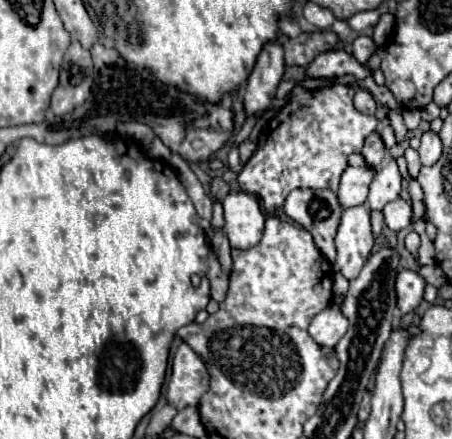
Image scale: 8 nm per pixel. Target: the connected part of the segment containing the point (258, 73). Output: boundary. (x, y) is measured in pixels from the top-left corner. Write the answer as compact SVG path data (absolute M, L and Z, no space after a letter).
M279 41L265 43L257 57L255 69L247 79L247 89L245 89L247 115L281 107L281 101L275 99L275 89L283 79L283 73L285 73L285 63L283 63L281 43Z

